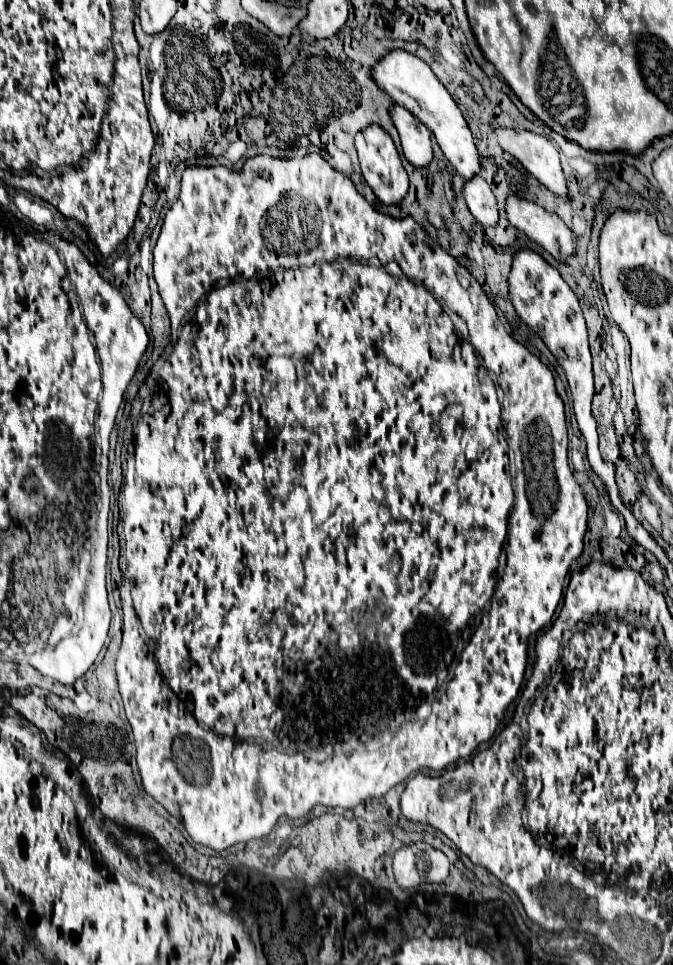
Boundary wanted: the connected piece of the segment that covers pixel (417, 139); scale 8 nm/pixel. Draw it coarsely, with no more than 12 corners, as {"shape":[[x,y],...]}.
{"shape":[[390,104],[402,152],[414,166],[428,166],[428,128],[398,104]]}

